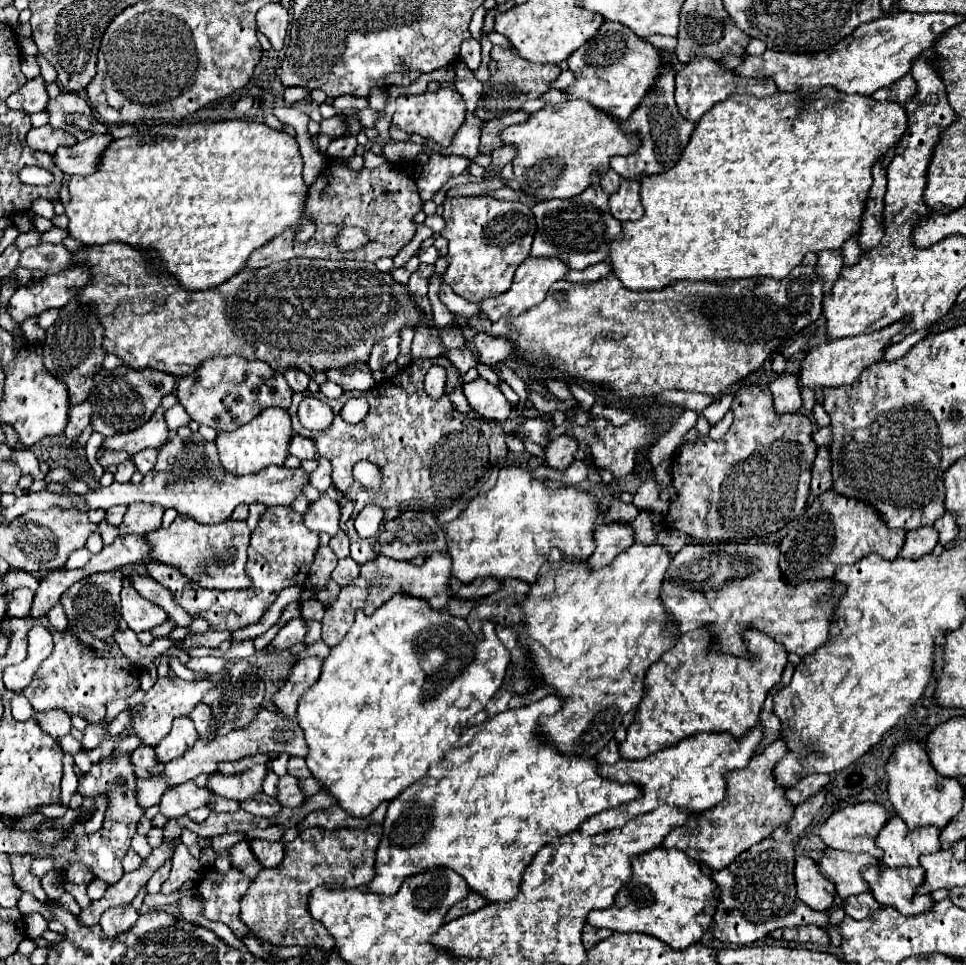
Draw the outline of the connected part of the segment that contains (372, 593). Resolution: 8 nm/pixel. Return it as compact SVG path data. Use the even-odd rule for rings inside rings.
M436 552L436 554L428 556L422 566L416 566L412 562L396 562L394 558L378 556L376 560L360 566L360 578L352 584L342 586L338 600L326 608L326 614L322 618L322 640L330 648L338 646L342 642L342 638L346 636L346 632L350 630L358 608L364 610L366 614L372 614L378 606L382 606L382 602L392 598L396 592L424 598L424 600L428 600L428 604L432 608L444 608L448 604L448 600L452 598L450 580L452 580L452 558L448 552Z

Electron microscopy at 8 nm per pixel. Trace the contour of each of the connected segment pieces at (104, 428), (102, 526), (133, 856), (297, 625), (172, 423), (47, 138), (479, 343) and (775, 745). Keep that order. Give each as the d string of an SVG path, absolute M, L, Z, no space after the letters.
M120 366L116 370L100 370L94 378L94 386L90 390L92 402L92 426L102 436L124 434L136 428L136 418L142 422L150 419L160 405L163 396L173 393L176 386L176 376L164 374L160 370L132 370L128 366Z
M105 520L98 524L100 530L100 536L103 540L104 545L109 545L114 542L117 535L118 528L108 524Z
M130 848L122 861L124 872L131 872L138 869L142 860L143 859L132 848Z
M298 616L298 618L294 618L294 620L290 620L278 634L276 634L276 638L272 640L272 644L270 644L270 648L292 648L294 644L298 644L298 642L302 642L304 638L306 638L306 632L308 632L308 624L306 624L306 620L302 618L302 616Z
M176 404L170 410L166 410L166 422L168 422L170 430L176 430L180 426L188 426L190 418L188 418L188 412L180 404Z
M46 124L46 126L40 126L40 128L32 128L26 136L26 142L32 150L54 154L60 146L76 144L76 138L72 138L64 130L52 130L52 126Z
M476 334L472 338L472 344L476 346L480 360L488 366L496 366L498 362L506 360L512 352L512 346L506 338L492 338L490 334Z
M776 740L756 754L746 768L730 772L726 778L726 798L714 808L704 810L696 820L672 830L664 842L664 848L678 848L690 858L696 858L696 862L706 862L714 870L720 870L726 868L740 852L768 838L776 826L782 826L794 814L792 802L784 798L784 788L776 782L776 776L772 776L772 768L786 756L786 752L786 742Z

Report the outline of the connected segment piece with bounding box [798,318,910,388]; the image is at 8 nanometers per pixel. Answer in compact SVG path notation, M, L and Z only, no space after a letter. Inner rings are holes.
M902 318L900 322L894 322L892 326L886 326L884 330L872 332L872 334L862 334L862 336L846 336L838 340L830 340L826 344L820 344L812 350L808 350L806 358L802 360L802 368L798 372L800 376L800 386L808 388L838 388L838 386L852 386L858 382L860 374L872 366L874 362L880 362L884 352L890 346L892 336L904 332L908 328L910 318Z

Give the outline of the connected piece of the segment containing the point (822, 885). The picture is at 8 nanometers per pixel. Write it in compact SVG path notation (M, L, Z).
M808 856L796 858L794 868L798 898L812 910L828 910L834 900L834 884L818 870L818 864Z

